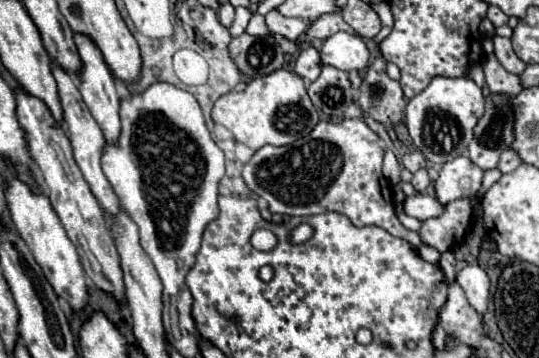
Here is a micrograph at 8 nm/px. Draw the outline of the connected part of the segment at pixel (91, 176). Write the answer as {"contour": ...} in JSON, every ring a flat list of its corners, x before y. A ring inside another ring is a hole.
{"contour":[[53,63,53,77,57,81,57,91,59,91,59,101,61,101,61,107,63,107,63,121,65,121,65,127,67,127,67,135,69,135,69,141,73,145,73,155,75,155,75,161,85,177,85,181,89,183,93,195,97,197,97,201,101,203,101,207,109,213,109,215,115,215,121,205,119,205,119,199,117,195,113,193,107,177,103,175,101,171,101,149,105,145,105,137,103,137,103,131,99,129,97,121,93,119,91,111,87,109,87,105,83,103,81,99,81,93,71,77,71,73,67,73,63,67,59,67,57,63]]}

